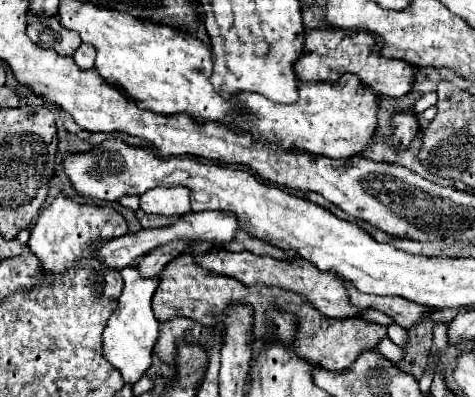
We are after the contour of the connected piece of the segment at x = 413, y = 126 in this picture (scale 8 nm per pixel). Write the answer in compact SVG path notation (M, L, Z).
M395 113L393 115L393 143L397 147L407 147L417 131L421 129L419 117L413 113Z

